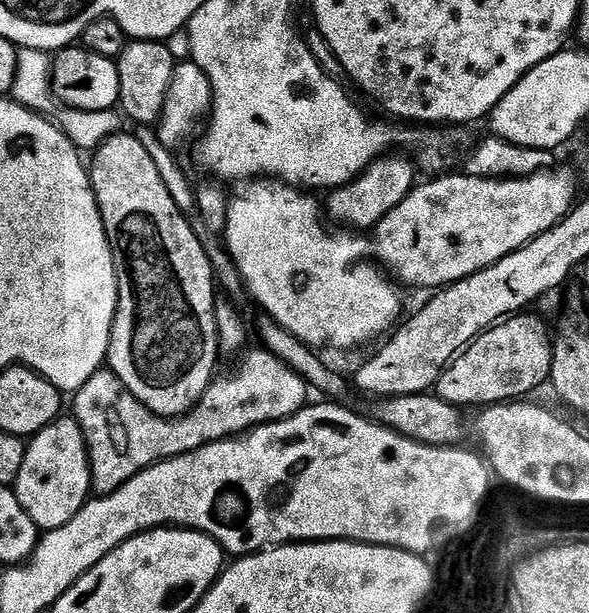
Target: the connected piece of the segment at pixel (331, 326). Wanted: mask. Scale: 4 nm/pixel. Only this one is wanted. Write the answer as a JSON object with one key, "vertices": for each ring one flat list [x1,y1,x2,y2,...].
{"vertices":[[252,180,238,187,241,188,238,189,235,195,233,193,228,200,228,215,223,232,223,241,238,276,241,275,250,295,257,301,259,306,263,307,262,312,266,316,272,318,276,324,312,349,321,349,319,347,351,349,375,339,385,332,388,334,398,324,401,313,401,297,397,291,399,290,398,286,376,264,355,263,352,243,349,241,338,241,333,234,323,229,321,221,321,215,323,219,323,209,319,199,317,201,309,196,312,194,304,190,281,184,274,180]]}

